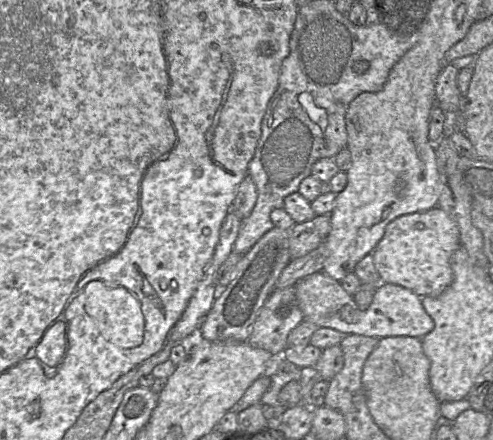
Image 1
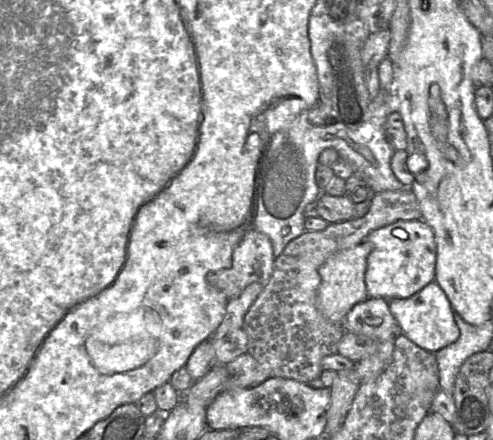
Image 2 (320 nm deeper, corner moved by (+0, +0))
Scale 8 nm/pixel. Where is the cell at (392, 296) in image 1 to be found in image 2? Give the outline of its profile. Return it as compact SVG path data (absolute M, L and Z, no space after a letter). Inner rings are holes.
M435 281L409 298L393 298L388 302L402 334L420 348L435 354L459 339L460 331L454 320L454 310L445 292Z

